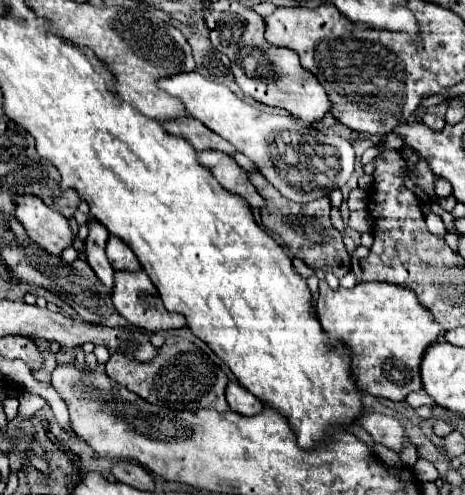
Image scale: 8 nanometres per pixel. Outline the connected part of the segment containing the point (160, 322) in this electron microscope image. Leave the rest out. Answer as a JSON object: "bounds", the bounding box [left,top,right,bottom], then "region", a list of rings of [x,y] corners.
{"bounds":[113,271,185,333],"region":[[[115,271],[115,287],[113,287],[113,305],[115,309],[135,327],[145,329],[149,333],[157,333],[157,331],[169,331],[169,329],[181,329],[185,327],[185,317],[179,313],[169,313],[163,307],[163,301],[155,289],[155,285],[151,283],[151,279],[147,277],[145,271]]]}

